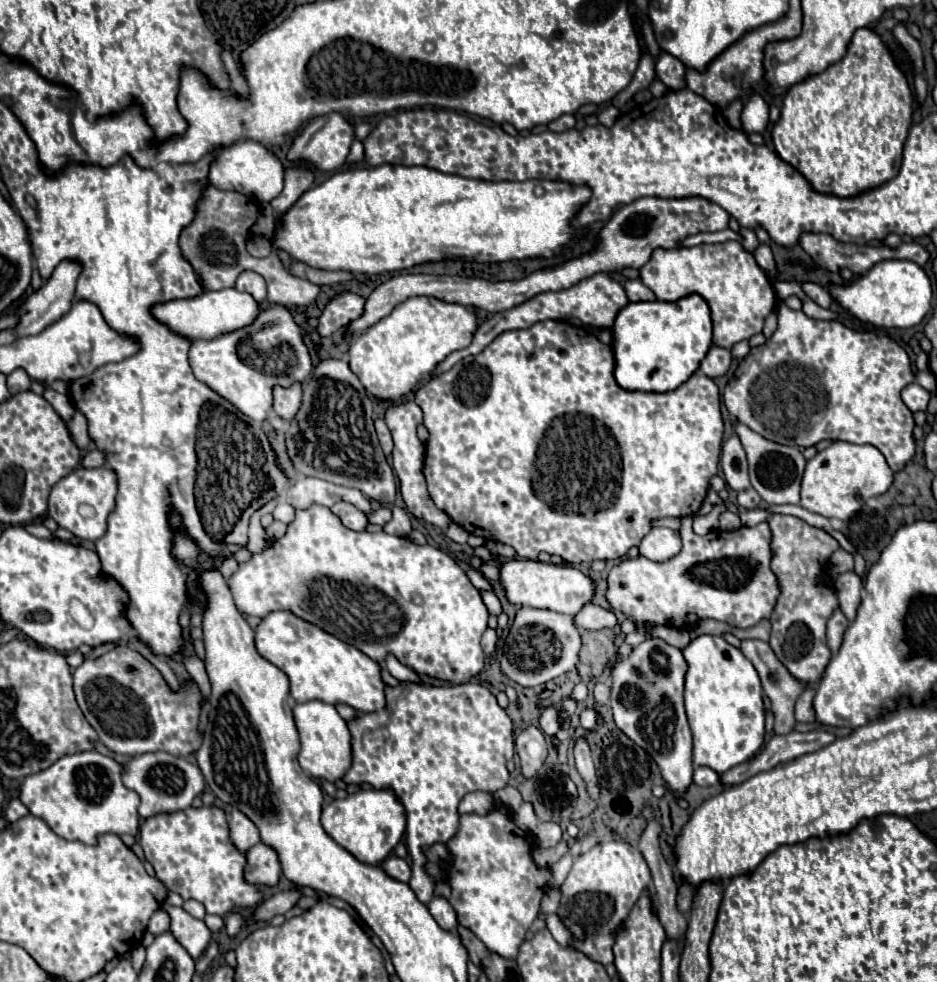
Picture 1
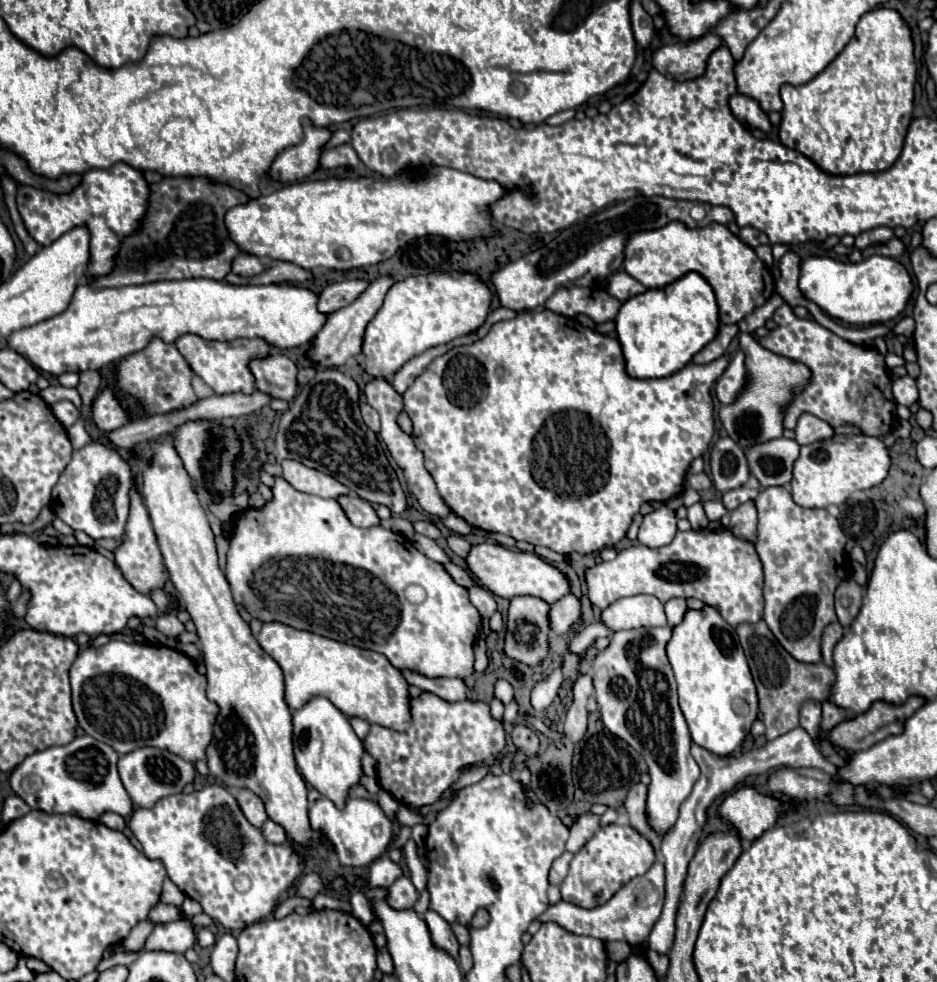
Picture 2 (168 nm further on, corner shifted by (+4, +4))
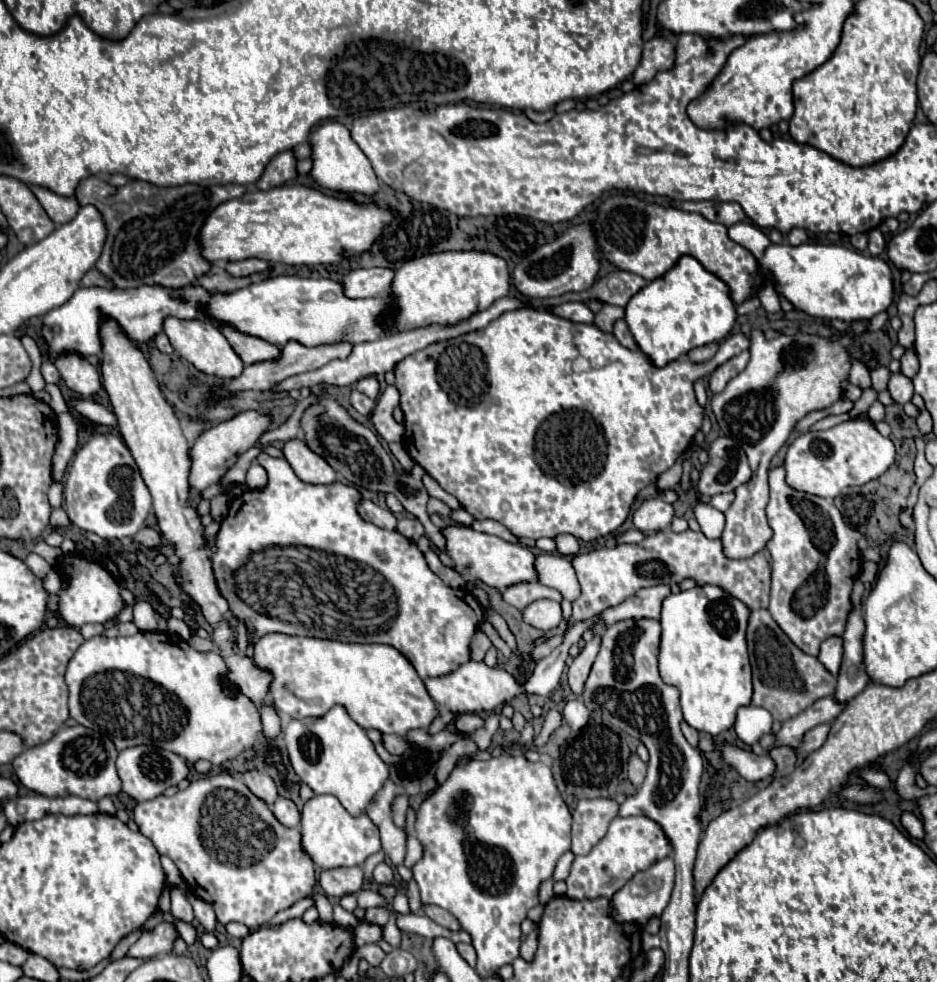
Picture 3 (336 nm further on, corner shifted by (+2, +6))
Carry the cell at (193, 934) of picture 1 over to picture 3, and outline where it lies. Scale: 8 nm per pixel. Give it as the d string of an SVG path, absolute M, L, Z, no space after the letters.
M160 922L154 930L144 932L140 940L130 946L128 956L130 958L154 958L160 954L170 954L178 938L180 934L172 922Z

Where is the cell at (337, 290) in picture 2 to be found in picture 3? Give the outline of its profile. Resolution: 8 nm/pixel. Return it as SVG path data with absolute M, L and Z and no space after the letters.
M388 268L354 270L342 278L342 290L348 298L372 298L388 292L394 272Z

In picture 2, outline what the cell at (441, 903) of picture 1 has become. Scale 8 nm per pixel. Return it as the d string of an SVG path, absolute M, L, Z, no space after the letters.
M428 910L424 914L424 922L428 924L428 930L430 930L430 936L432 936L432 942L436 944L436 948L444 948L444 952L448 952L454 960L458 960L460 944L458 944L456 936L452 934L450 924L432 910Z

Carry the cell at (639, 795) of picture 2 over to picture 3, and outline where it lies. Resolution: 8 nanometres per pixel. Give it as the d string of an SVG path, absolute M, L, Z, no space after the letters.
M632 754L628 762L628 778L634 784L634 788L640 788L646 778L646 764L636 754Z

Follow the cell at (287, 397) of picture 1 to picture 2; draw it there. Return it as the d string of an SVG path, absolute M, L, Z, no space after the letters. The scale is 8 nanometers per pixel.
M274 352L272 356L264 358L252 358L250 370L256 380L256 388L260 392L270 394L272 398L282 400L294 400L298 392L296 386L296 366L290 358L286 358L282 352Z

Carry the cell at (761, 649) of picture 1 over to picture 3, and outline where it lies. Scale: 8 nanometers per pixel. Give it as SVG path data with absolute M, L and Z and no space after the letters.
M752 610L746 630L746 642L750 652L750 664L754 674L754 698L752 706L766 708L774 720L786 722L812 706L816 700L832 696L836 688L836 676L832 676L818 658L798 650L780 626L770 618L768 610Z

